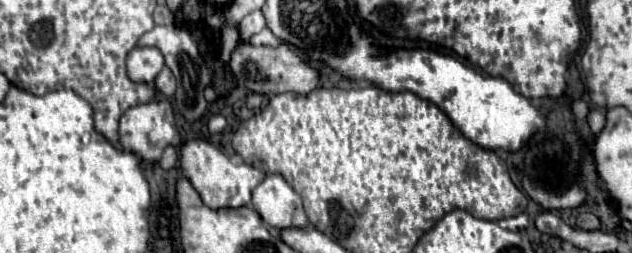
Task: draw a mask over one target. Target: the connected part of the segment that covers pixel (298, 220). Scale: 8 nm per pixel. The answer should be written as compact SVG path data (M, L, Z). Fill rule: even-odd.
M266 175L266 179L252 191L252 203L260 217L276 231L310 225L302 197L280 175Z

